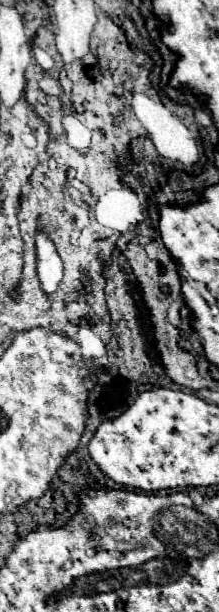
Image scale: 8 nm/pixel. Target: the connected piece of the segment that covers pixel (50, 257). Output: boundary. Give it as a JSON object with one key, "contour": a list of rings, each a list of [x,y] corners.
{"contour":[[[41,227],[35,233],[35,253],[37,253],[37,279],[45,295],[53,295],[63,281],[63,261],[57,253],[55,243],[49,233]]]}

